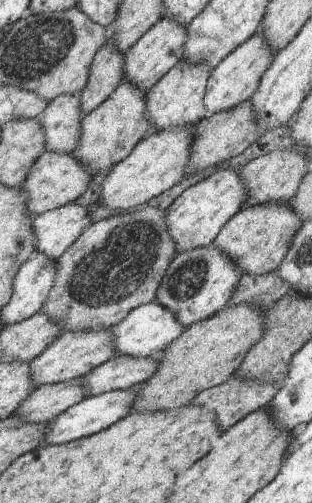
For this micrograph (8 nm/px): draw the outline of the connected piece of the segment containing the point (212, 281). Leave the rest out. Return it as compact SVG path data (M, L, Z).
M213 244L177 253L156 292L156 300L172 310L185 327L208 319L227 306L244 272L232 258Z

